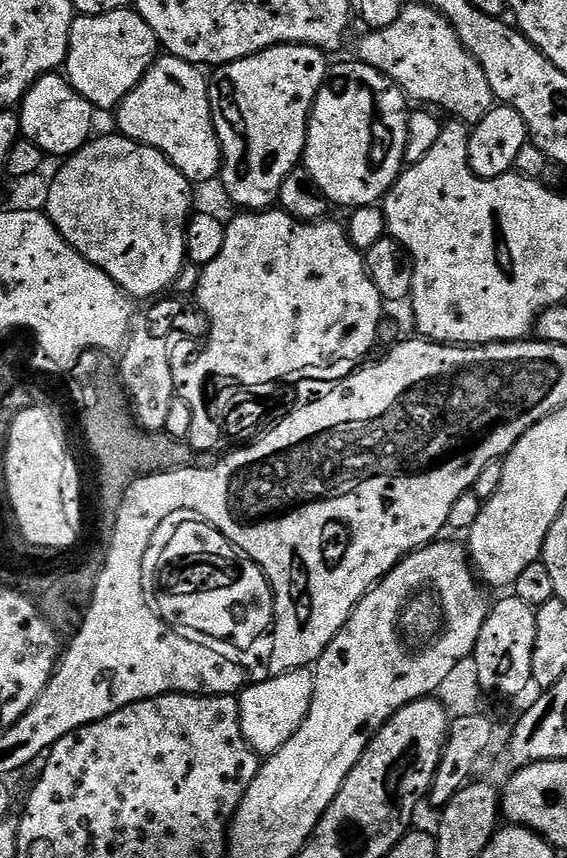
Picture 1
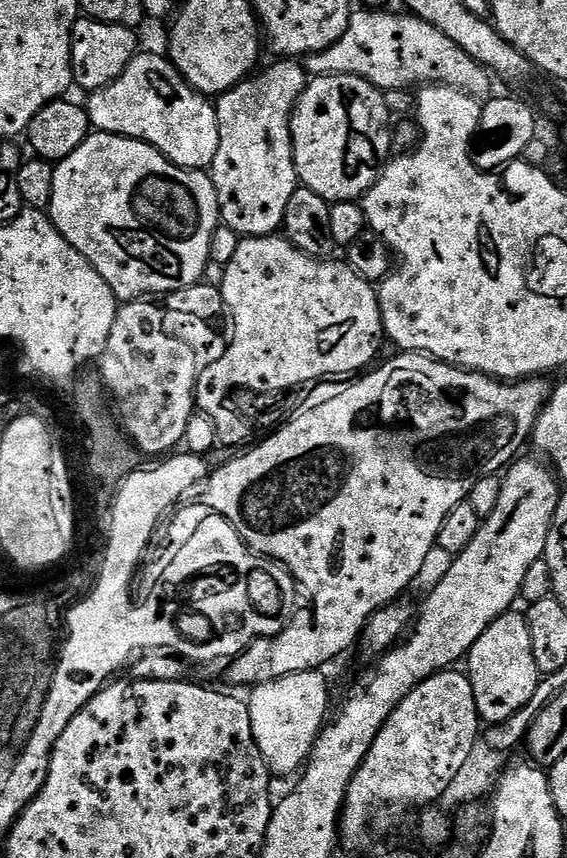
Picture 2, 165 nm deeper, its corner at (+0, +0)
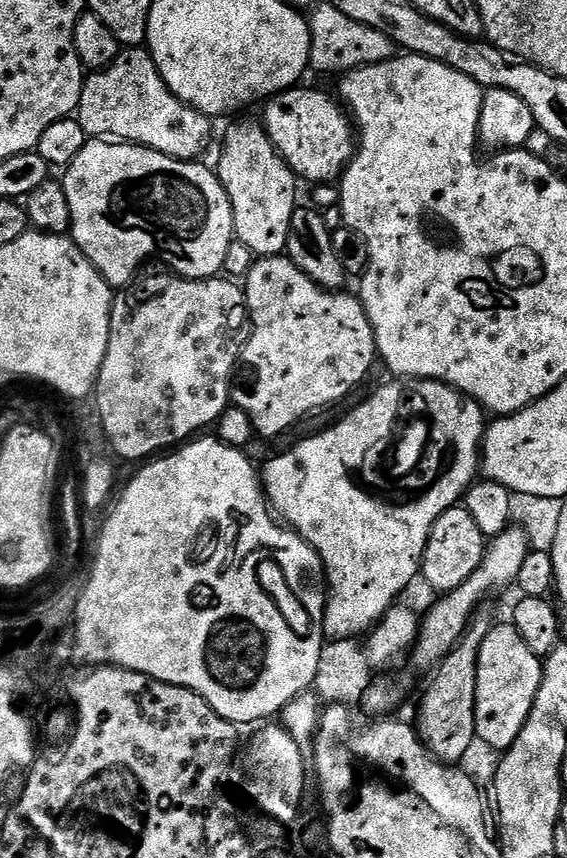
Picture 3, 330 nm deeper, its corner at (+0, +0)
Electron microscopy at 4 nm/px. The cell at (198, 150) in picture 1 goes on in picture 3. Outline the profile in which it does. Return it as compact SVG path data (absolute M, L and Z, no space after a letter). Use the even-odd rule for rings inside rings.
M144 46L124 48L109 68L93 71L85 79L78 119L89 138L111 138L116 142L139 144L141 148L152 148L155 152L173 156L175 160L189 162L195 161L203 154L204 147L212 136L213 124L209 117L184 104L167 88L149 49Z

